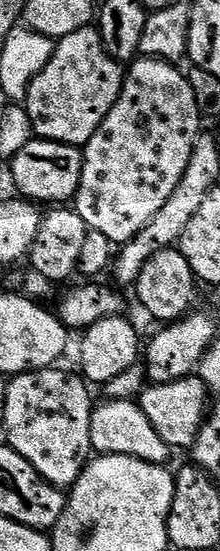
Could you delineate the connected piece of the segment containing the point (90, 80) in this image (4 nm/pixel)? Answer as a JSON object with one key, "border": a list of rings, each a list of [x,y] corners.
{"border":[[[95,26],[81,27],[66,35],[57,42],[51,61],[31,81],[27,91],[24,106],[32,118],[35,136],[54,143],[85,146],[119,99],[125,72]]]}

